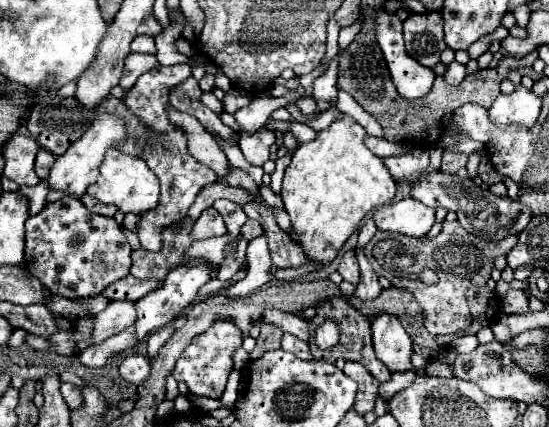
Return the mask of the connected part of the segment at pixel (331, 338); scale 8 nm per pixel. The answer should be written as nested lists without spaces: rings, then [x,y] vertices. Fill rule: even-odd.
[[[324,321],[324,323],[316,329],[316,343],[318,343],[320,349],[328,349],[328,347],[336,345],[338,337],[340,337],[340,331],[338,331],[336,323],[332,323],[332,321]]]

